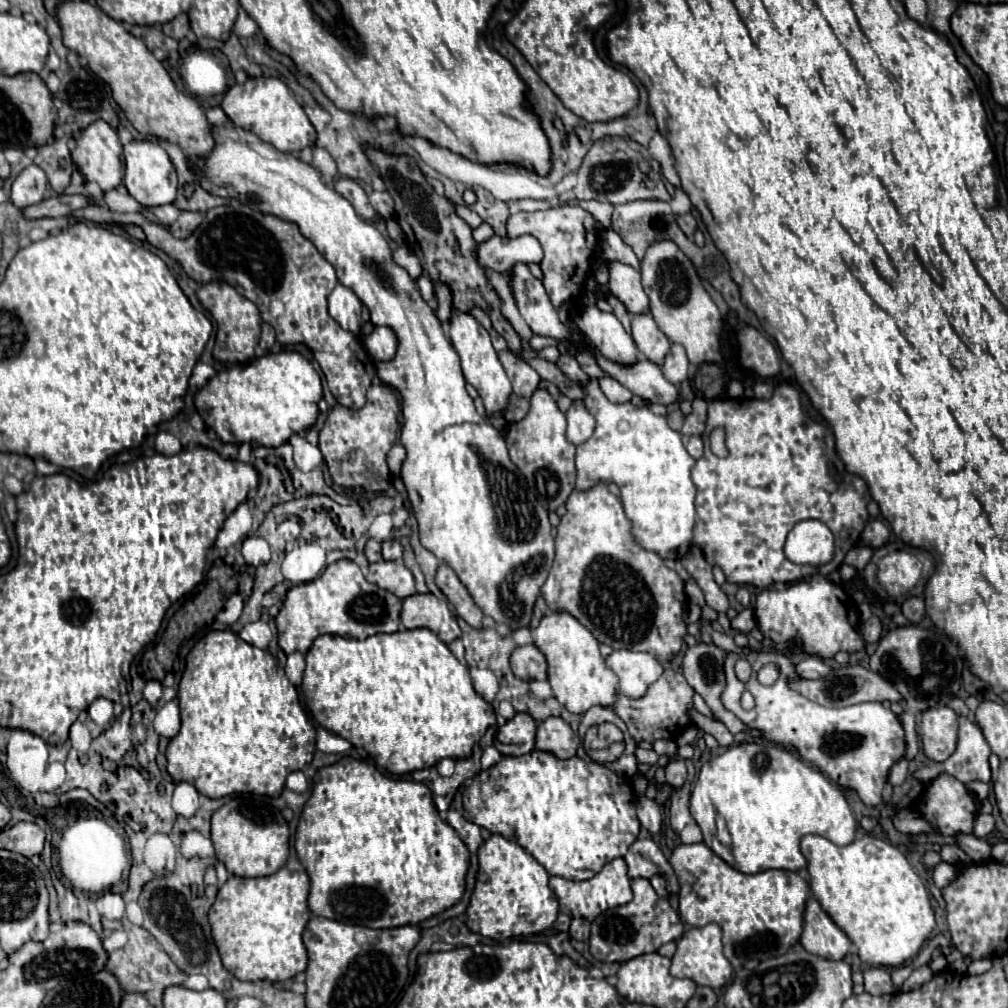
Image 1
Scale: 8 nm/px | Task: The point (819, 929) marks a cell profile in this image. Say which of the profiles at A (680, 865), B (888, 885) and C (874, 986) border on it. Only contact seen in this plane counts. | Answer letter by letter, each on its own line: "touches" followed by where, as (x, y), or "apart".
A: touches (803, 917)
B: touches (831, 919)
C: apart

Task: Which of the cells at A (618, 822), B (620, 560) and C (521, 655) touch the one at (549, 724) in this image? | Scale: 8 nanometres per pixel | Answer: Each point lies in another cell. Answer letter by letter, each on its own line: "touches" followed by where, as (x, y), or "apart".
A: touches (554, 755)
B: apart
C: apart

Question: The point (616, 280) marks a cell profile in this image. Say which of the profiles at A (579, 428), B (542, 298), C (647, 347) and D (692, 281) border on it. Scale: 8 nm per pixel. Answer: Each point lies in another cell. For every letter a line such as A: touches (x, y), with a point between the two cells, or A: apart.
A: apart
B: apart
C: touches (640, 313)
D: touches (643, 290)

